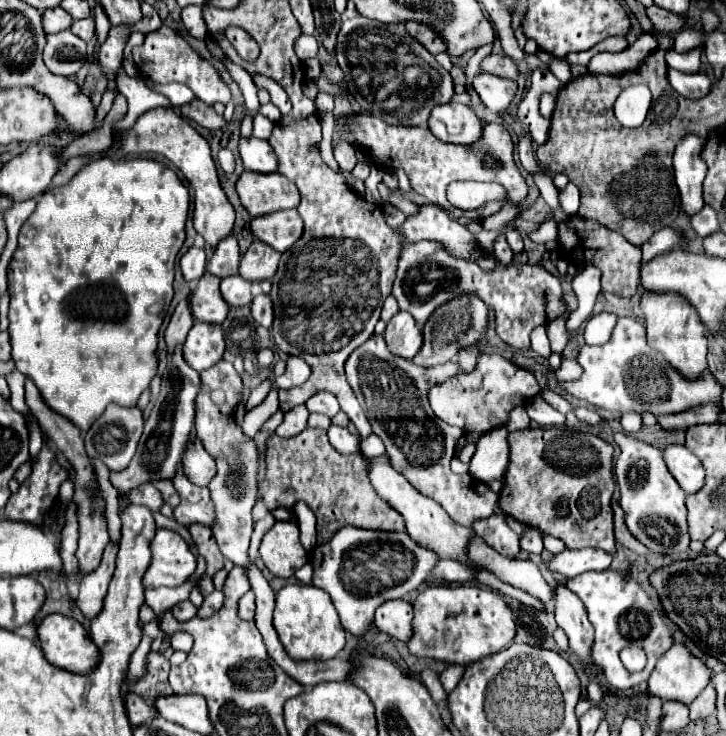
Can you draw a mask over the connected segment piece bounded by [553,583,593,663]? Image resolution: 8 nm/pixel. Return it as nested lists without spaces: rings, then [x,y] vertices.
[[[563,583],[555,585],[553,601],[555,601],[553,605],[555,621],[569,637],[571,651],[583,663],[591,663],[589,649],[593,643],[593,627],[589,625],[587,611],[583,609],[583,601],[579,601],[579,597],[575,597],[575,593],[571,593],[571,589],[567,589]]]

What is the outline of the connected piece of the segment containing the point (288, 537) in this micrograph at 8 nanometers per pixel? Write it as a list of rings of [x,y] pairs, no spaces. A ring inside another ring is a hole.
[[[277,521],[261,539],[259,555],[275,577],[293,577],[307,563],[307,553],[299,541],[295,521]]]

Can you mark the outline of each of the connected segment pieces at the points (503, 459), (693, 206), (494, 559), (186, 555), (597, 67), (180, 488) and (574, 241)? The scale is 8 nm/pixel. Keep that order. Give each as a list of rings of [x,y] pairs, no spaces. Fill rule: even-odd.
[[[497,427],[481,435],[477,441],[477,451],[469,465],[469,475],[477,481],[491,483],[505,475],[509,465],[509,443],[507,443],[507,429]]]
[[[687,135],[675,149],[673,157],[673,167],[675,167],[675,183],[679,187],[681,195],[681,209],[683,213],[691,219],[697,215],[705,203],[703,203],[703,193],[701,185],[705,179],[705,163],[701,161],[699,153],[703,147],[703,139],[697,135]]]
[[[473,535],[471,543],[469,543],[469,559],[491,569],[501,581],[535,595],[545,605],[553,605],[553,601],[551,601],[553,587],[547,585],[547,581],[541,577],[535,563],[531,563],[527,559],[521,561],[521,559],[503,557],[495,549],[487,547],[483,543],[483,539],[477,535]]]
[[[157,529],[153,539],[153,559],[143,575],[142,584],[145,589],[179,587],[193,575],[195,567],[197,561],[181,535],[169,529]]]
[[[645,33],[641,35],[633,45],[619,53],[599,53],[591,59],[589,63],[589,73],[603,73],[603,75],[613,75],[621,77],[623,73],[639,69],[643,61],[647,59],[647,53],[653,53],[657,49],[657,41]]]
[[[181,469],[177,471],[173,485],[175,485],[177,493],[181,495],[181,505],[175,509],[175,521],[181,525],[187,525],[187,527],[191,523],[211,525],[215,519],[215,513],[213,513],[209,489],[189,483],[189,479],[183,475]]]
[[[573,217],[569,223],[559,223],[559,249],[563,255],[575,263],[597,265],[601,269],[601,289],[607,293],[617,293],[623,297],[635,295],[639,285],[639,269],[641,269],[641,249],[631,245],[619,233],[613,233],[605,225],[597,221],[587,221],[581,217]]]

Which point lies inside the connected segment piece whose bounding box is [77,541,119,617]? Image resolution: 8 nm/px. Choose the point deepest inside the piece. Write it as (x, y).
(94, 586)

